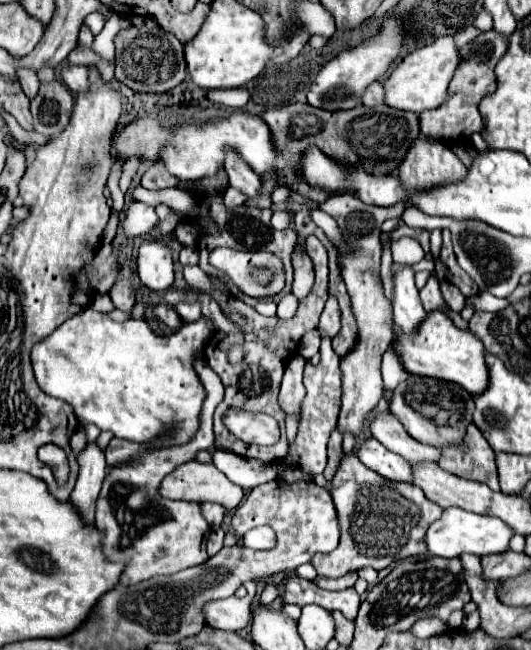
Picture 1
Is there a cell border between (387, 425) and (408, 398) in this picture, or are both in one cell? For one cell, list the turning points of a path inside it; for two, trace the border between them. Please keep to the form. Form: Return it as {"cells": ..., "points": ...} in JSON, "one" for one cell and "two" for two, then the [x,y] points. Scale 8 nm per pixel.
{"cells":"two","points":[[390,412],[402,423],[405,431],[413,439],[441,450]]}

